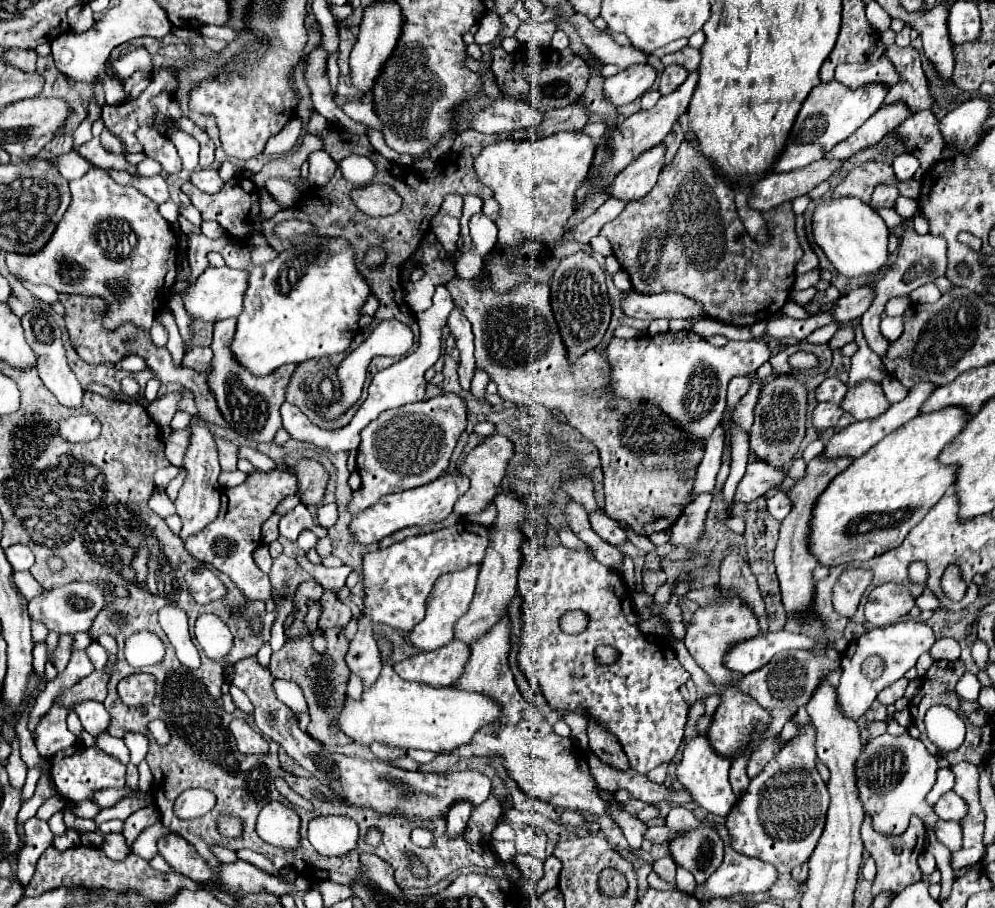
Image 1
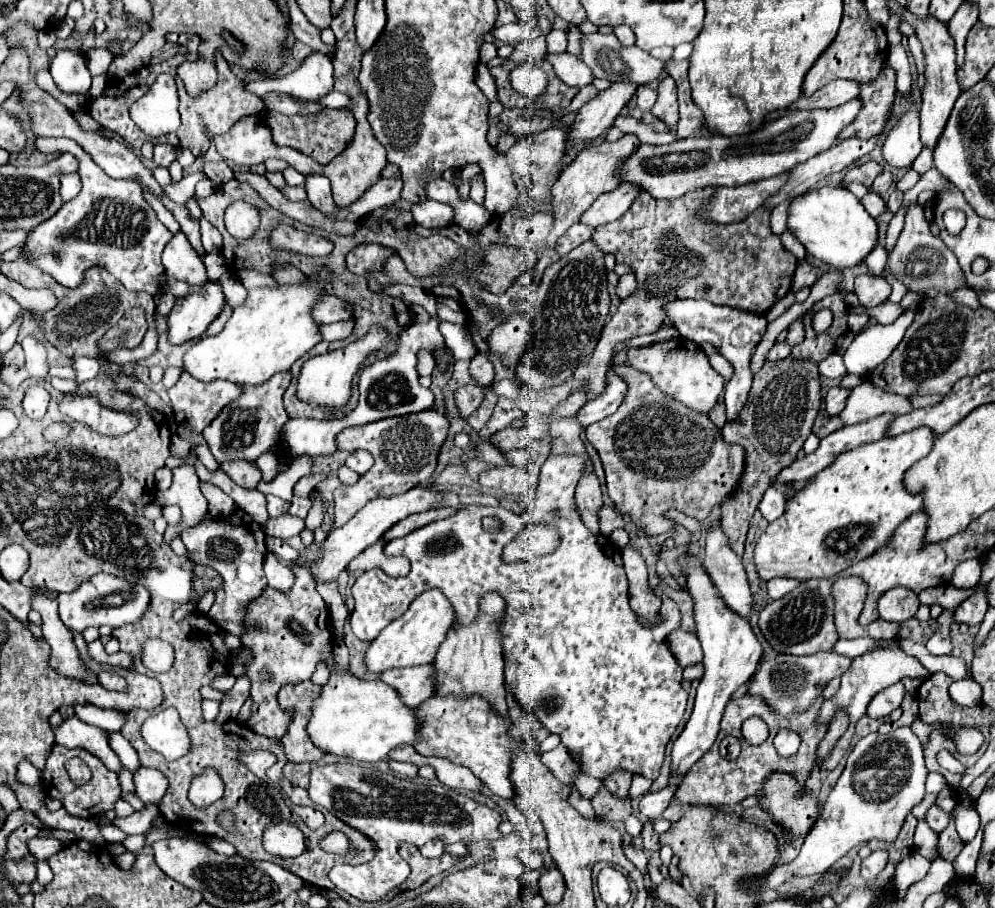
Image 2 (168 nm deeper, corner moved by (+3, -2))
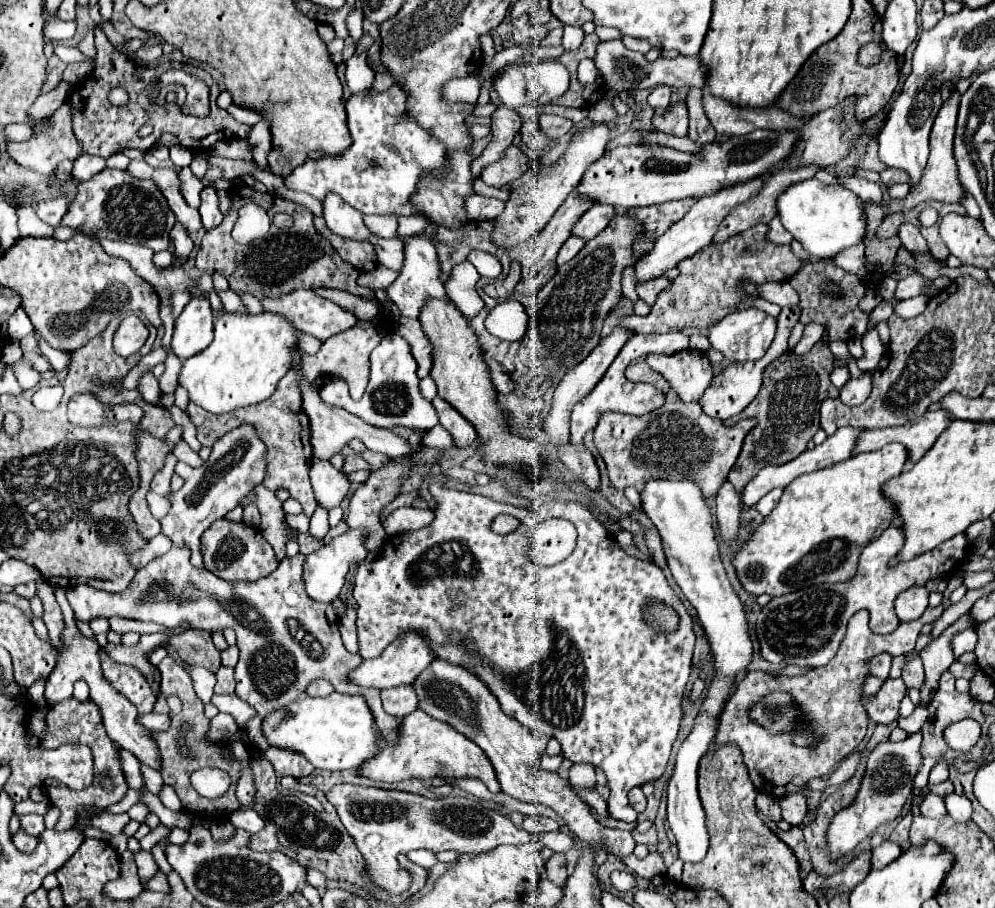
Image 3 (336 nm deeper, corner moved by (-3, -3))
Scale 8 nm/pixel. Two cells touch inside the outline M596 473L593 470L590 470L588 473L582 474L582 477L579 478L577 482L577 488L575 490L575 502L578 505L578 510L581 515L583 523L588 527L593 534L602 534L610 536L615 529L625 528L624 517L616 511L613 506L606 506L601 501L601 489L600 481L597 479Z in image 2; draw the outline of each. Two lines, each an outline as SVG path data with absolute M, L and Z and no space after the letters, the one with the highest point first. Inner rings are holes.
M593 470L582 474L575 490L575 502L582 521L593 534L600 534L598 512L604 505L601 501L600 481L597 478Z
M603 505L598 512L600 534L610 536L615 529L625 528L624 517L613 506Z

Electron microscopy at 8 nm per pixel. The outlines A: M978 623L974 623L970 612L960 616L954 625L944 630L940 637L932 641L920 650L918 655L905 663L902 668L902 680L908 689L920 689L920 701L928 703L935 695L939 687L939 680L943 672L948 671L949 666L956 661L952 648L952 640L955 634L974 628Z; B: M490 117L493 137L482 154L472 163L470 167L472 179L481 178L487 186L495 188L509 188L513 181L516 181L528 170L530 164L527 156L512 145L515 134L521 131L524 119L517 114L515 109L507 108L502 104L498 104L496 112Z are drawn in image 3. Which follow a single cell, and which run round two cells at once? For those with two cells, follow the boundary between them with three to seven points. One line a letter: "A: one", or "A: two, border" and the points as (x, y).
A: two, border (918, 654), (924, 674), (924, 683), (919, 688)
B: two, border (511, 144), (499, 158), (493, 160), (481, 172), (480, 177)

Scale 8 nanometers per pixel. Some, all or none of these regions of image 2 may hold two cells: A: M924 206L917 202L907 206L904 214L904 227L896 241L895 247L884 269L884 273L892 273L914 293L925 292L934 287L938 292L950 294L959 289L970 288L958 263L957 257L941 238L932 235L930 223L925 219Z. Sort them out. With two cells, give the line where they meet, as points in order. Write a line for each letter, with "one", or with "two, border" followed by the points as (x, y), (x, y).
A: one

